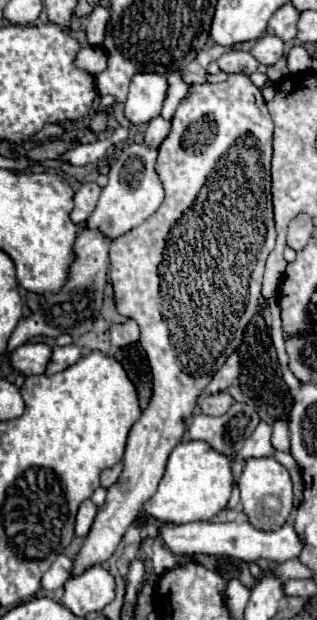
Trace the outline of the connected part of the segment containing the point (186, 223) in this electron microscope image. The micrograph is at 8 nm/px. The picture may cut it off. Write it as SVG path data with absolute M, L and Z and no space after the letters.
M229 74L229 78L225 82L219 84L193 84L189 86L189 96L185 96L185 100L181 100L181 104L177 106L177 112L173 116L173 126L169 136L163 140L163 144L159 146L159 156L157 156L157 176L163 182L163 190L165 190L165 198L163 204L159 206L159 210L147 218L141 226L137 226L135 230L127 232L125 236L117 238L111 242L111 250L109 250L109 260L111 260L111 284L115 288L115 304L119 306L117 312L123 314L125 318L133 318L137 320L139 328L141 328L141 338L139 344L143 346L143 350L147 352L147 360L151 366L151 374L153 374L153 396L147 404L147 408L143 410L143 416L133 424L131 432L129 432L129 440L127 440L127 448L125 448L125 458L123 458L123 472L119 476L119 480L107 490L107 500L105 504L99 508L95 522L89 530L89 534L85 536L77 558L73 560L73 572L71 576L79 576L85 570L89 570L95 564L105 562L107 558L111 558L111 554L115 552L117 544L121 542L123 534L127 532L127 528L133 524L133 520L137 518L141 506L145 500L149 500L155 490L157 484L165 472L165 464L167 458L171 454L171 450L181 442L183 432L185 432L185 420L193 416L195 410L195 400L197 396L205 390L205 386L211 382L213 374L223 366L223 362L227 360L229 354L233 354L237 350L237 346L241 344L245 326L249 324L249 320L253 318L253 314L257 312L257 302L261 298L261 278L263 278L263 268L265 268L265 260L269 256L269 252L275 246L275 222L273 222L273 206L271 206L271 136L273 136L273 120L267 112L267 104L263 100L261 88L257 88L251 78L247 74Z

